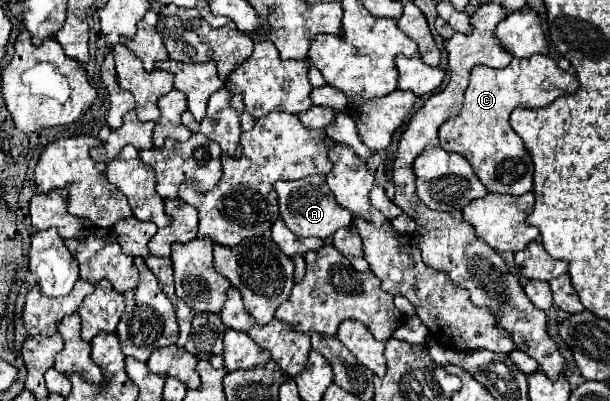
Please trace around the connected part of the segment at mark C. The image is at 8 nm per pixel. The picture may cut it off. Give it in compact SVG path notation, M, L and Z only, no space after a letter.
M534 54L532 58L514 58L502 70L476 66L470 72L470 84L460 114L444 122L438 130L440 146L448 152L462 154L488 192L522 196L532 190L534 164L522 138L508 126L510 112L516 106L542 108L576 90L578 78L560 70L552 58L540 54Z

